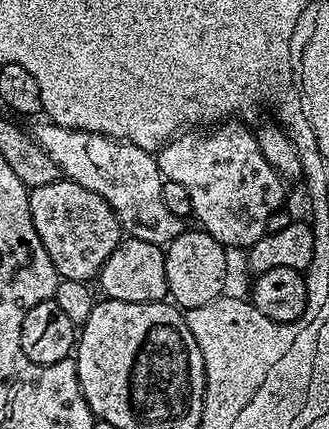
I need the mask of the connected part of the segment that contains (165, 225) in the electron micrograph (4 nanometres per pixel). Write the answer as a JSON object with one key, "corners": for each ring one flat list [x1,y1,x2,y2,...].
{"corners":[[46,124,33,129,35,142,47,152,53,163,57,163,66,180,75,181,81,187,101,195,101,199,113,207,119,226,127,237,166,247,183,233,184,218,173,215,173,211,165,207,165,199,161,199,165,178,158,160,148,150,131,145,128,141,115,141,100,133]]}

